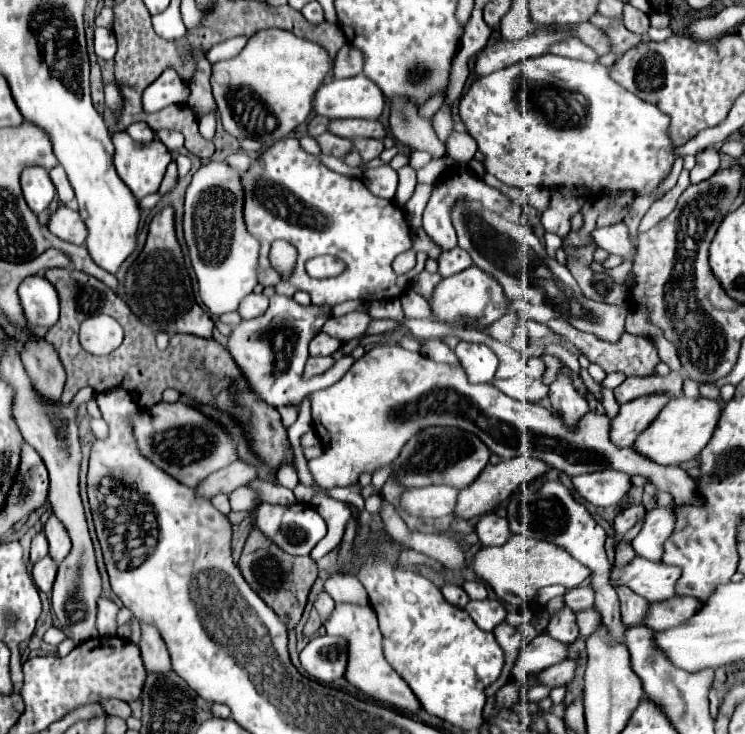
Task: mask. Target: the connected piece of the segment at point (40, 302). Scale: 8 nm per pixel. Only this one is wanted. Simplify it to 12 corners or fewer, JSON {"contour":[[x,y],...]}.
{"contour":[[43,276],[19,286],[25,318],[51,328],[59,296]]}

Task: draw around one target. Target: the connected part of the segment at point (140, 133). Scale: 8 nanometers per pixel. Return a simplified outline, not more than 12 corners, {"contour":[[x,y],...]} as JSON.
{"contour":[[145,122],[130,125],[126,132],[136,141],[154,139],[154,131]]}

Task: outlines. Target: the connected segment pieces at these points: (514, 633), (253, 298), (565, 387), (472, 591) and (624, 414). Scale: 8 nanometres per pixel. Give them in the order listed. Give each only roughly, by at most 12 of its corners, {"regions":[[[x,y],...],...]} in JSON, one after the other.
{"regions":[[[499,624],[493,630],[503,648],[505,663],[499,680],[485,688],[493,698],[511,681],[512,668],[523,652],[525,634],[519,628]],[[249,294],[237,312],[243,320],[261,316],[269,306],[263,294]],[[561,376],[549,386],[553,410],[569,428],[589,412],[587,400]],[[479,580],[463,584],[471,600],[489,596],[485,584]],[[651,394],[619,406],[609,436],[619,448],[631,446],[669,402]]]}

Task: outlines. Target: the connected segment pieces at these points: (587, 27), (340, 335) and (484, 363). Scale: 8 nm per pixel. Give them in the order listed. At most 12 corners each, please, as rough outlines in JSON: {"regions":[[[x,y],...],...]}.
{"regions":[[[589,22],[573,24],[577,38],[599,56],[609,52],[609,40]],[[365,312],[329,318],[323,332],[349,342],[361,336],[371,322]],[[459,342],[455,354],[473,384],[495,376],[499,358],[485,344]]]}

